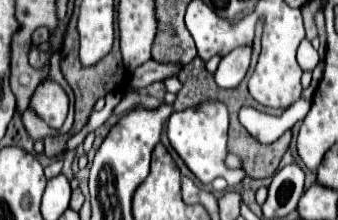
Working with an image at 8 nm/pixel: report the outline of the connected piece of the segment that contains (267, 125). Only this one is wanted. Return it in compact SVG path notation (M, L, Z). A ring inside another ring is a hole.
M297 100L295 104L291 104L281 116L269 116L263 114L255 108L241 108L239 110L239 122L245 126L247 132L251 132L253 138L259 138L261 144L271 144L275 142L285 130L293 128L295 122L303 120L309 112L309 102L307 100Z

